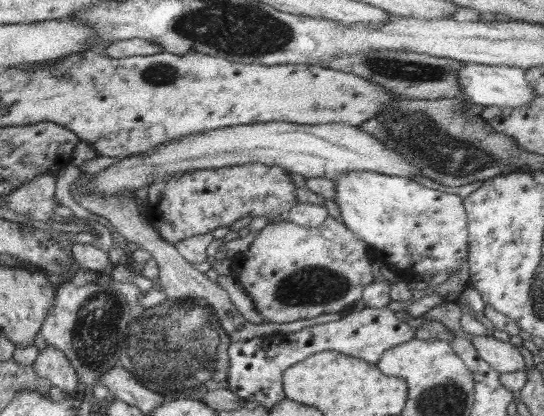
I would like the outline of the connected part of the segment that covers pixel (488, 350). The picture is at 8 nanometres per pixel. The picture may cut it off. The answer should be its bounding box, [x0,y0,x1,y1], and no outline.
[471,336,526,373]

